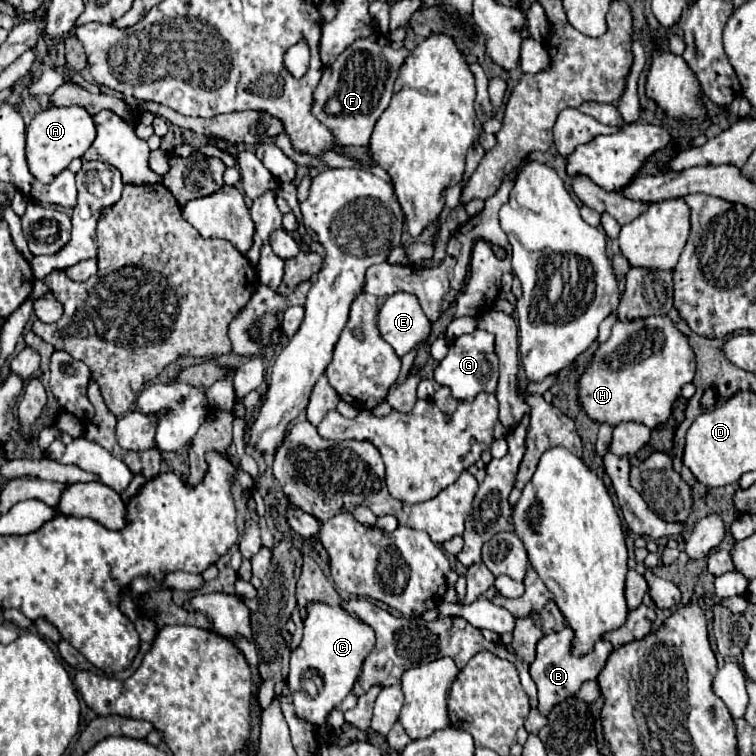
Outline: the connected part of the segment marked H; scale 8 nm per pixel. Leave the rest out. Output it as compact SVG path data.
M667 316L617 322L611 338L599 344L577 380L579 404L597 424L617 426L619 422L639 422L655 428L667 422L673 400L693 376L695 358L691 356L691 346Z

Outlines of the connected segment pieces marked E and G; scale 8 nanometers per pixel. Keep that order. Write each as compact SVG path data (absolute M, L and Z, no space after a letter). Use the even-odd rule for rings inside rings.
M397 292L395 296L389 296L379 310L379 330L393 350L399 356L405 356L427 340L431 322L421 310L415 294Z
M475 330L463 334L449 344L447 356L439 362L433 372L433 378L439 386L447 386L455 400L471 402L479 392L495 392L497 388L497 356L493 350L493 336L487 330Z

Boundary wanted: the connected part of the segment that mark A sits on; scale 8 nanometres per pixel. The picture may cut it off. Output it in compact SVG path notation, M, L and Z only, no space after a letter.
M53 106L45 112L39 112L27 128L27 162L31 174L39 182L49 184L59 172L63 172L71 164L71 160L81 158L85 150L93 144L93 140L95 140L95 124L85 108Z

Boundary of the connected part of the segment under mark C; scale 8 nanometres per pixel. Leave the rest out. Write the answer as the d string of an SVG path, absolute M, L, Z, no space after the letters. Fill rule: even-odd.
M319 602L309 604L309 616L303 626L303 640L289 658L289 676L287 676L287 686L293 696L297 718L311 722L315 726L323 726L331 710L337 708L343 702L343 698L353 690L353 684L361 674L363 660L371 652L373 644L375 644L373 630L367 628L367 624L357 622L343 608L333 608ZM307 670L317 672L323 680L323 688L317 690L315 696L311 696L303 686L303 676Z

